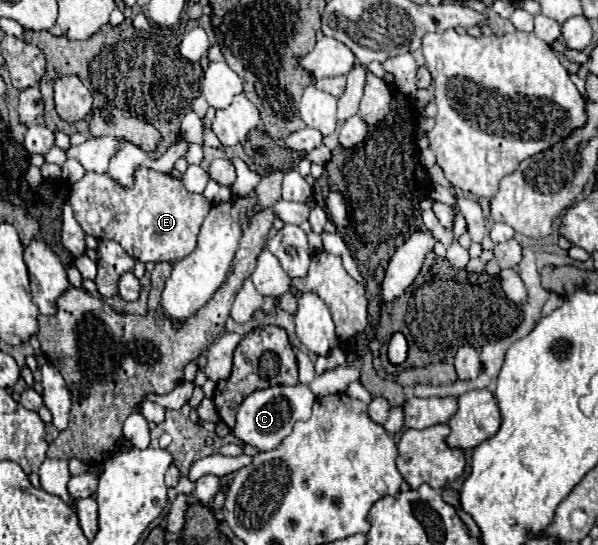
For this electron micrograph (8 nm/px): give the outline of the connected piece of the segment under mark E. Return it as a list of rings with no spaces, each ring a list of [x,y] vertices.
[[[139,168],[135,172],[131,190],[121,188],[109,174],[87,172],[73,184],[69,204],[85,234],[99,240],[115,240],[131,258],[141,262],[177,262],[189,256],[203,218],[211,210],[203,194],[191,194],[181,180],[151,168]]]

